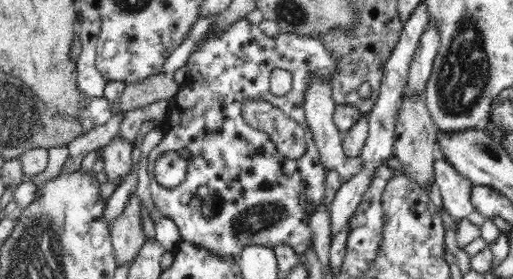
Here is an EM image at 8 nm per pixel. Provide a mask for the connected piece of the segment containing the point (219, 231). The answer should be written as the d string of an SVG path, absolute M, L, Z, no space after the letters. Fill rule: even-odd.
M246 17L231 23L223 33L212 30L212 34L207 35L205 41L203 41L201 45L198 45L197 49L194 49L189 54L188 60L186 61L186 79L182 83L181 89L178 90L177 96L173 98L172 104L167 112L168 116L165 117L166 121L168 121L168 126L163 127L164 134L162 140L150 151L147 157L147 171L151 183L149 189L152 201L161 215L164 215L167 219L172 219L175 222L175 225L179 228L182 241L199 244L202 247L205 247L207 251L214 252L214 255L230 255L235 262L239 260L239 251L241 251L243 247L247 247L247 245L262 245L263 247L267 246L274 248L277 247L279 243L284 243L285 245L290 245L298 255L304 255L305 251L309 249L309 245L311 245L311 242L313 241L313 231L309 226L309 220L313 213L317 211L317 207L321 205L321 201L323 201L327 173L325 173L325 166L321 164L319 150L317 150L314 137L311 134L308 121L306 120L305 108L303 108L303 93L305 93L305 89L307 89L307 85L309 85L309 81L311 81L311 78L309 77L322 77L322 79L332 80L333 77L335 77L336 64L337 58L327 52L327 49L324 47L320 38L287 33L281 33L277 35L277 37L267 37L257 25L253 25L253 23L249 22ZM273 70L289 71L293 76L293 85L289 95L276 96L269 91L269 78L270 73ZM243 99L262 99L262 101L269 102L271 105L278 107L283 113L285 113L285 115L287 115L287 117L293 118L297 121L305 133L304 138L307 151L304 153L304 156L299 157L299 159L287 159L282 153L277 151L276 145L268 138L268 135L264 131L252 128L241 115L241 103L243 103ZM169 151L176 151L187 162L186 179L175 188L161 186L156 181L156 176L154 175L155 161Z

